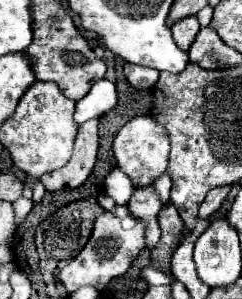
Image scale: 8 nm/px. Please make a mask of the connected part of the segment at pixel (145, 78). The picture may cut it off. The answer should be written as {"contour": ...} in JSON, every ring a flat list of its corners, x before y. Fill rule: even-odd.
{"contour":[[125,64,125,76,133,88,147,90,147,88,153,88,157,84,159,70,137,66,137,64]]}

